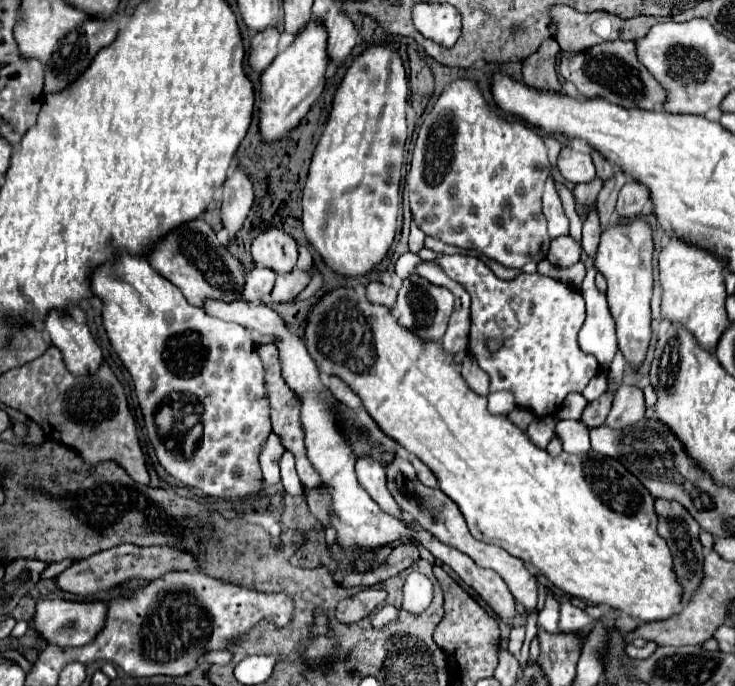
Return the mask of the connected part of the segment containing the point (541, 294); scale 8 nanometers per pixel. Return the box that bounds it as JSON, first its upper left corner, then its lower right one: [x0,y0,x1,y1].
[434,255,598,417]

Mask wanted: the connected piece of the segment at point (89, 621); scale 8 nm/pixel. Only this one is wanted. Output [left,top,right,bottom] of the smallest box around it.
[34,599,106,647]

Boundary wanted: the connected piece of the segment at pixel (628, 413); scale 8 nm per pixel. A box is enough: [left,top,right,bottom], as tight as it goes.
[606,385,644,429]

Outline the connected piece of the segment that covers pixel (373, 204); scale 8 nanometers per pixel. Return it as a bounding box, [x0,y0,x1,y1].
[302,47,408,277]

